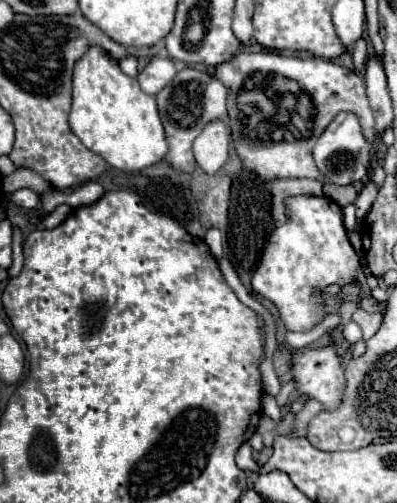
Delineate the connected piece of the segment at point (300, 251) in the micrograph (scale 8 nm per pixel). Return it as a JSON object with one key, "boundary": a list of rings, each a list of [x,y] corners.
{"boundary":[[[291,197],[285,205],[289,221],[273,231],[251,287],[255,293],[277,305],[281,321],[289,331],[309,331],[325,317],[317,293],[319,287],[357,279],[359,255],[347,239],[343,213],[337,203],[327,197]]]}

